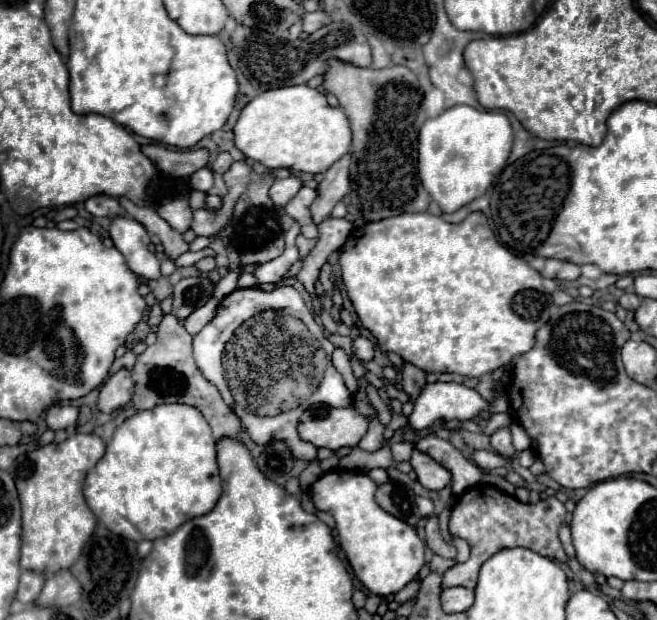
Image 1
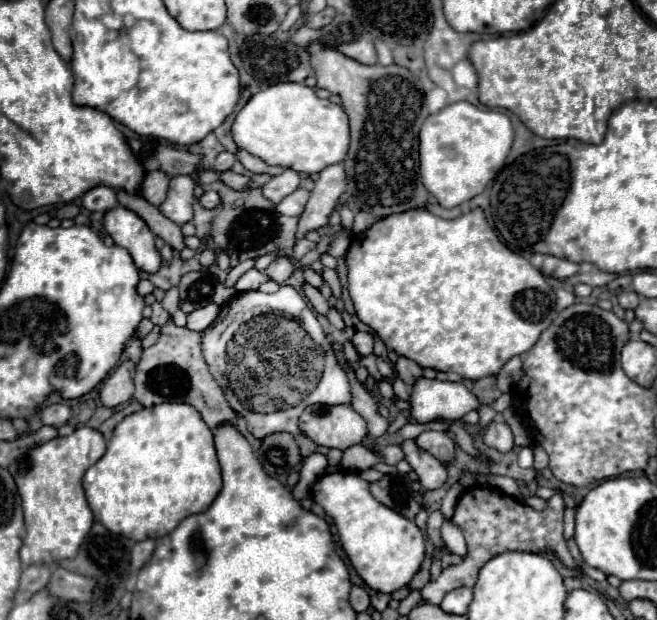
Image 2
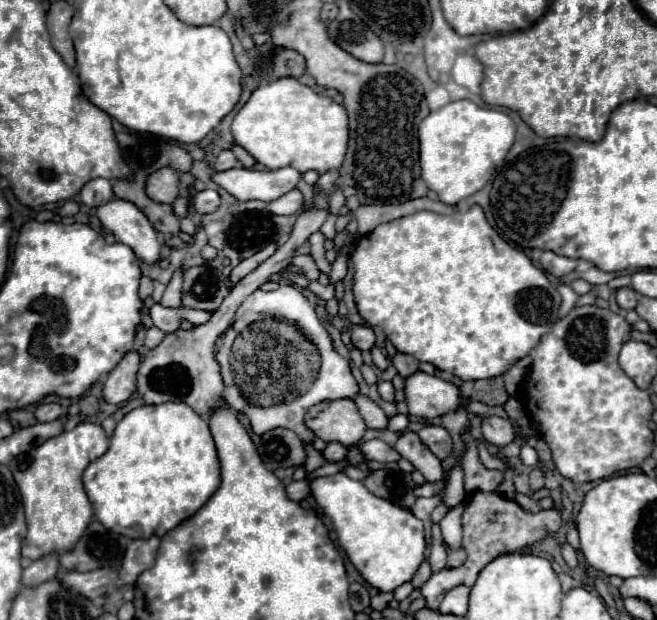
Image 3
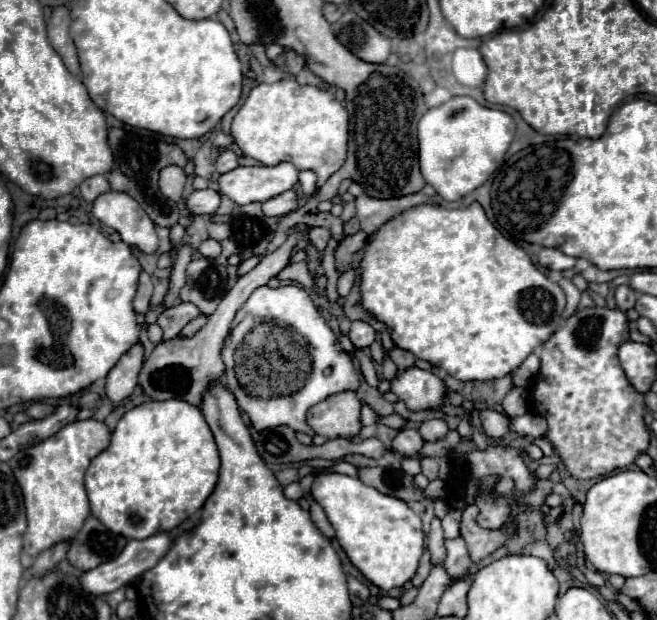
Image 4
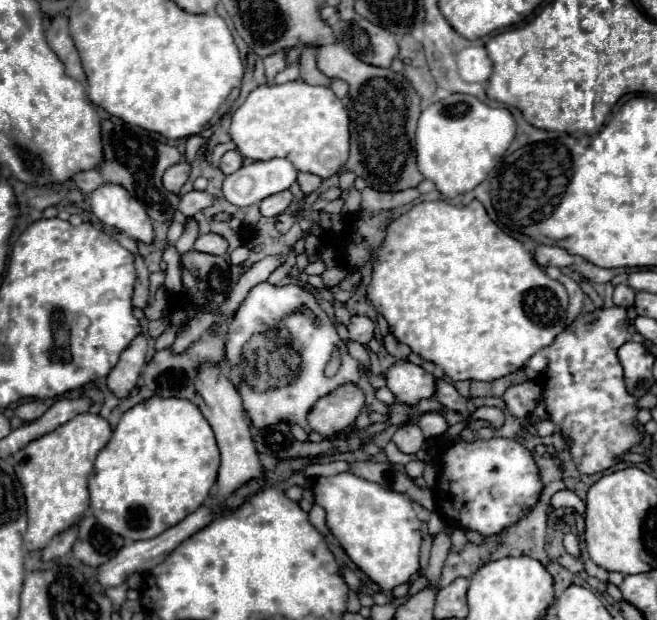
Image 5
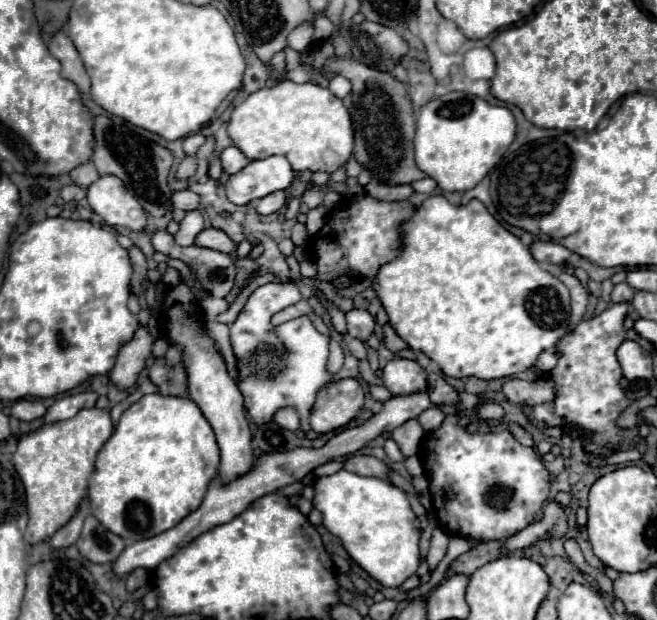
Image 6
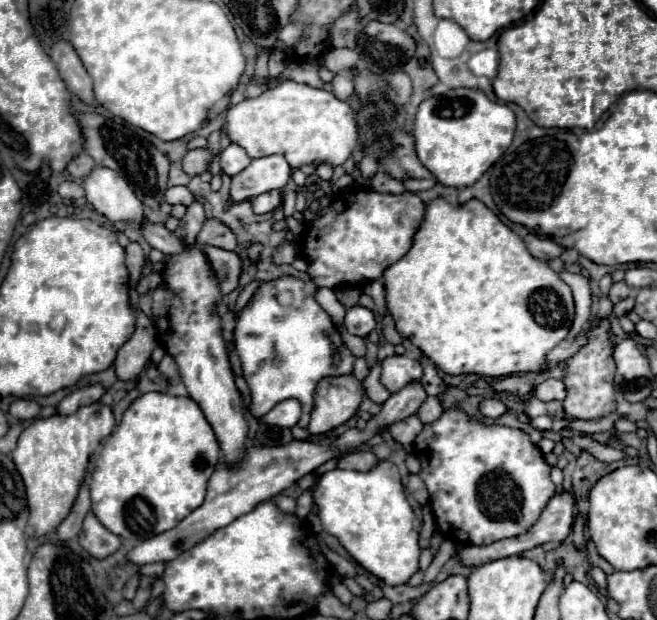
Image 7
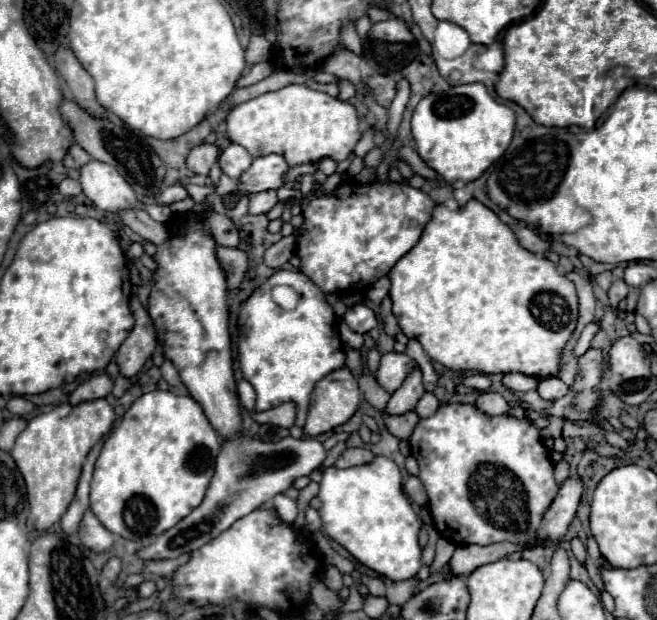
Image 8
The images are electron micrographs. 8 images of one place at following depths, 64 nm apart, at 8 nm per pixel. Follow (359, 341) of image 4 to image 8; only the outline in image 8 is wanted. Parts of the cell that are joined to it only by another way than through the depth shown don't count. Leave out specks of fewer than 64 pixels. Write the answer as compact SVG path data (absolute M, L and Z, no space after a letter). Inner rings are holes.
M356 304L352 308L348 308L342 316L342 320L358 334L366 334L368 330L372 330L378 322L376 322L376 314L364 306L364 304Z

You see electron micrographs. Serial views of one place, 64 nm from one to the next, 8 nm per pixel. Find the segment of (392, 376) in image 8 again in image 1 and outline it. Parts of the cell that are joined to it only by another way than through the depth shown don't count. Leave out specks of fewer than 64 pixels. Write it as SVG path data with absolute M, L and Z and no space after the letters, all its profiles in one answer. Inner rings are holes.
M434 382L434 384L426 384L422 386L418 398L414 400L414 410L408 418L408 424L416 430L422 430L422 428L428 428L432 426L434 422L442 422L442 420L460 420L460 422L466 422L470 420L472 416L480 414L483 410L493 409L493 413L507 412L510 409L510 401L507 395L503 395L500 401L495 401L495 406L489 406L489 403L472 388L466 388L464 384L454 384L454 382Z

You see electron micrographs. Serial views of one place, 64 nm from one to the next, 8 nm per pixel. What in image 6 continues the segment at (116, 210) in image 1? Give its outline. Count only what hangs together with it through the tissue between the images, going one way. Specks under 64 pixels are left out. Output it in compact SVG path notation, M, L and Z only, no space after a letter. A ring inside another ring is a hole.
M88 160L88 162L72 168L72 170L70 170L70 178L72 178L74 184L86 188L86 186L90 186L94 180L98 180L98 172L96 172L96 166Z

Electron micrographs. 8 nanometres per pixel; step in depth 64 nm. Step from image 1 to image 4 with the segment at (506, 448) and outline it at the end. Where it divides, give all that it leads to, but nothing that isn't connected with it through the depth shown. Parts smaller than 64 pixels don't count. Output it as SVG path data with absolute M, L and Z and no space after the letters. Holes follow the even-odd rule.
M490 408L480 410L480 420L482 420L484 432L492 438L502 438L508 432L508 418L496 410L490 410Z

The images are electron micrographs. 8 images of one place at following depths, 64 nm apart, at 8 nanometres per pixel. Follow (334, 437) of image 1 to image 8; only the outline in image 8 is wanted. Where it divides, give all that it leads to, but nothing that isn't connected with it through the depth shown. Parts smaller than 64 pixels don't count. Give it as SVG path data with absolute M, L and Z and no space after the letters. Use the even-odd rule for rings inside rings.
M344 366L324 376L310 396L304 434L318 436L344 424L360 404L358 382Z

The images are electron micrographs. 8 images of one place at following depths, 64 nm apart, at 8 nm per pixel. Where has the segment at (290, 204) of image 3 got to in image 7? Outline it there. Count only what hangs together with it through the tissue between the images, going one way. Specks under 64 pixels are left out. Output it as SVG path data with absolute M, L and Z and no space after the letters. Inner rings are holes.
M272 190L272 192L260 194L260 196L252 198L250 202L252 202L252 210L254 210L254 214L266 214L266 212L272 212L276 206L282 204L280 190Z

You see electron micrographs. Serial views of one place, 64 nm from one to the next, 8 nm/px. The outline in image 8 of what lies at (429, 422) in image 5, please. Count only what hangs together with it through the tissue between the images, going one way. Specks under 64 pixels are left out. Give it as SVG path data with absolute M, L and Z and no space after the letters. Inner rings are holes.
M426 392L426 394L418 400L418 404L416 404L414 410L418 412L420 418L426 418L426 416L432 416L432 414L438 410L438 406L440 406L438 398L436 398L432 392Z

